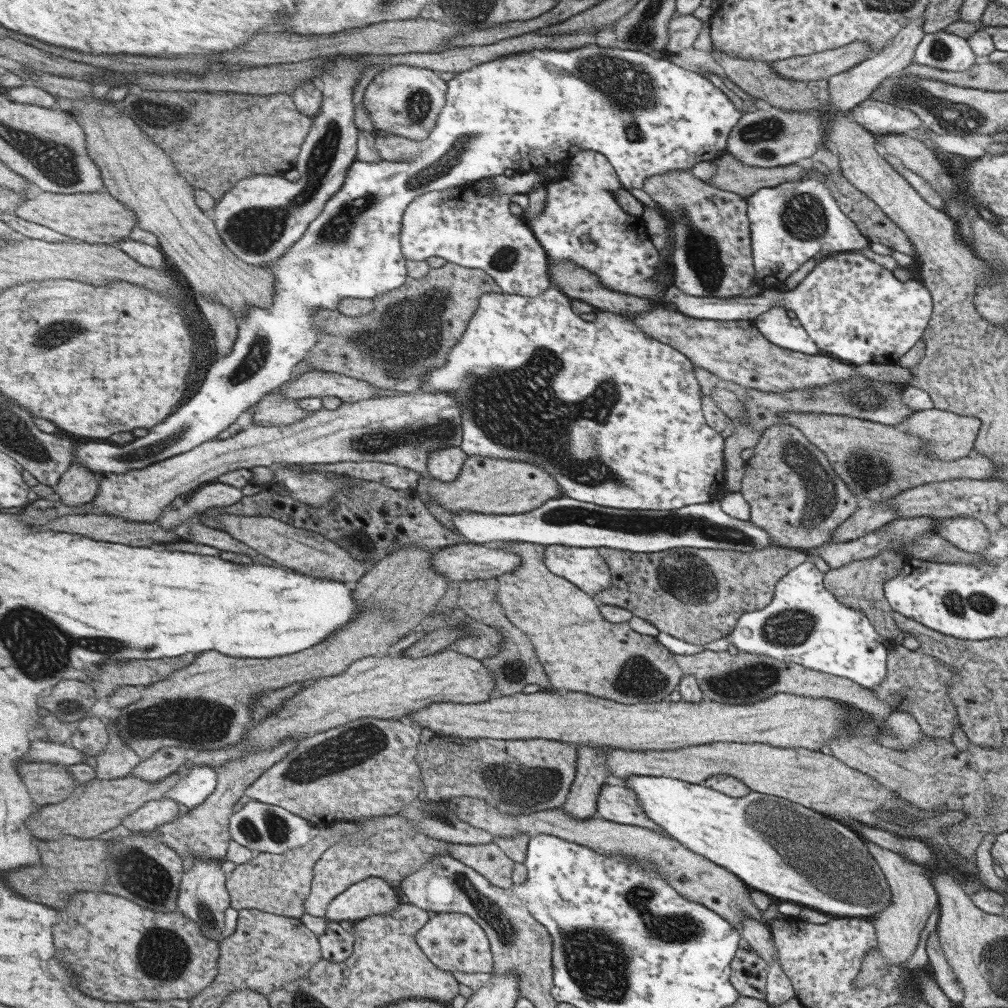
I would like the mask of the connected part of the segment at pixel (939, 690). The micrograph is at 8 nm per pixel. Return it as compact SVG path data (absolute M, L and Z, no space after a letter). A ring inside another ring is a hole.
M895 646L891 652L887 652L887 676L885 680L873 690L875 698L881 698L891 710L909 712L923 734L937 736L949 740L953 736L953 728L959 726L957 712L953 710L953 704L947 696L949 680L955 674L935 660L933 656L927 656L923 650L909 650L903 646Z

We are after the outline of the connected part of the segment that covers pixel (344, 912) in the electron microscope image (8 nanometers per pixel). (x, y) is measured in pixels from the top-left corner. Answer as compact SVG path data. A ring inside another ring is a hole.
M367 878L351 884L339 894L327 908L327 920L359 922L369 916L389 916L397 912L401 900L397 898L395 886L383 878Z

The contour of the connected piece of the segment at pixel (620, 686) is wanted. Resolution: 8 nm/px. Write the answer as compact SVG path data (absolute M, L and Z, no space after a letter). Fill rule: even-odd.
M501 542L501 548L515 552L521 558L521 568L497 578L497 604L507 622L531 642L535 658L553 690L583 692L631 706L663 702L679 688L677 682L683 672L675 662L675 654L657 642L657 638L635 634L627 622L607 622L589 594L549 572L543 546Z

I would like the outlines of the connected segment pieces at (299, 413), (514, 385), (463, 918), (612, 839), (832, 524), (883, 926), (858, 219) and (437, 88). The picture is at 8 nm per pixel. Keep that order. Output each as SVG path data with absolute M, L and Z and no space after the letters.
M269 394L257 406L251 408L253 422L265 424L265 426L293 424L309 414L297 402L299 400L287 400L283 394Z
M549 286L541 296L515 296L515 294L497 294L497 292L485 292L479 298L479 306L467 324L467 330L463 332L463 338L459 340L457 346L451 348L449 352L449 362L445 368L429 372L425 384L421 386L425 392L427 390L447 390L453 392L453 396L461 402L463 406L463 416L461 416L461 428L463 428L463 440L461 440L461 450L469 454L481 454L481 456L491 456L491 458L513 458L513 460L523 460L523 462L533 462L541 466L549 476L559 484L561 494L571 500L579 500L585 504L597 504L605 508L615 508L615 510L635 510L635 512L657 512L657 510L667 510L675 512L679 508L689 508L693 504L709 504L713 496L713 472L715 472L715 492L719 490L721 476L723 476L723 454L721 454L721 436L713 432L709 426L705 426L703 416L701 416L701 406L699 406L699 384L693 376L693 368L689 358L685 358L681 352L675 348L649 338L643 334L633 322L629 322L625 316L617 316L611 312L597 312L593 322L583 322L579 316L575 316L569 310L569 300L561 290Z
M429 912L427 924L417 932L417 944L425 956L441 970L461 972L493 972L493 956L485 930L467 914L461 912Z
M475 798L449 800L447 806L463 822L471 824L473 828L481 828L489 834L497 834L497 838L513 838L517 832L527 832L529 838L533 838L537 834L549 834L549 836L561 838L565 842L589 846L601 854L603 852L623 852L623 854L633 856L633 858L651 860L657 866L657 872L661 872L661 876L665 876L667 884L673 886L683 898L689 898L689 900L703 904L705 908L717 912L721 918L737 924L737 928L741 928L741 916L751 916L751 918L769 926L769 922L763 920L763 912L751 902L751 898L749 898L751 890L737 876L733 876L729 870L713 864L705 856L691 852L689 848L681 846L679 842L671 840L669 836L659 836L653 830L645 830L645 828L629 826L629 824L615 824L615 822L595 818L595 816L591 820L575 820L559 808L535 812L529 816L511 816L511 814L497 812L493 806L485 804L483 800L475 800Z
M773 424L753 446L741 480L743 498L751 506L751 522L771 534L773 546L815 550L833 540L835 530L857 510L857 498L835 476L827 458L789 424Z
M861 838L861 844L865 844L865 848L869 850L869 854L873 856L873 860L879 864L881 872L885 874L885 878L889 880L889 888L893 888L893 904L889 904L887 912L881 912L881 916L875 918L875 934L877 934L877 942L879 942L879 952L869 954L863 962L863 968L857 976L857 986L861 984L869 984L875 978L885 974L885 966L887 964L895 964L899 966L899 962L905 962L919 938L919 932L929 916L929 912L935 908L935 902L939 896L935 896L931 886L931 878L925 876L925 870L921 866L915 866L913 862L907 862L903 856L885 850L881 846L875 846L871 842L865 842Z
M723 154L721 158L717 158L713 162L717 166L715 174L713 174L713 188L719 188L719 190L727 190L727 192L733 192L737 194L739 198L749 198L753 196L753 192L761 190L761 188L775 188L775 186L781 186L781 184L789 184L789 182L803 182L803 180L813 180L817 178L821 184L825 184L825 188L831 192L831 196L835 198L837 206L843 210L843 214L849 216L849 220L857 226L857 230L861 234L865 234L869 238L869 242L877 242L877 244L883 244L887 246L889 250L897 250L897 252L903 252L903 254L909 254L913 256L915 250L913 250L913 244L909 242L909 238L905 236L905 232L901 232L883 212L879 206L875 206L871 202L871 198L867 198L861 190L857 190L843 174L837 174L837 172L831 172L829 174L823 174L823 172L815 172L815 170L805 170L805 168L799 168L795 164L791 166L777 166L777 168L757 168L757 166L749 166L745 162L741 162L739 158L733 158L733 154Z
M397 64L373 76L363 92L363 108L367 110L377 132L389 132L413 142L421 142L425 136L429 136L433 124L437 124L437 114L441 108L445 108L445 98L445 82L437 76L437 72Z

